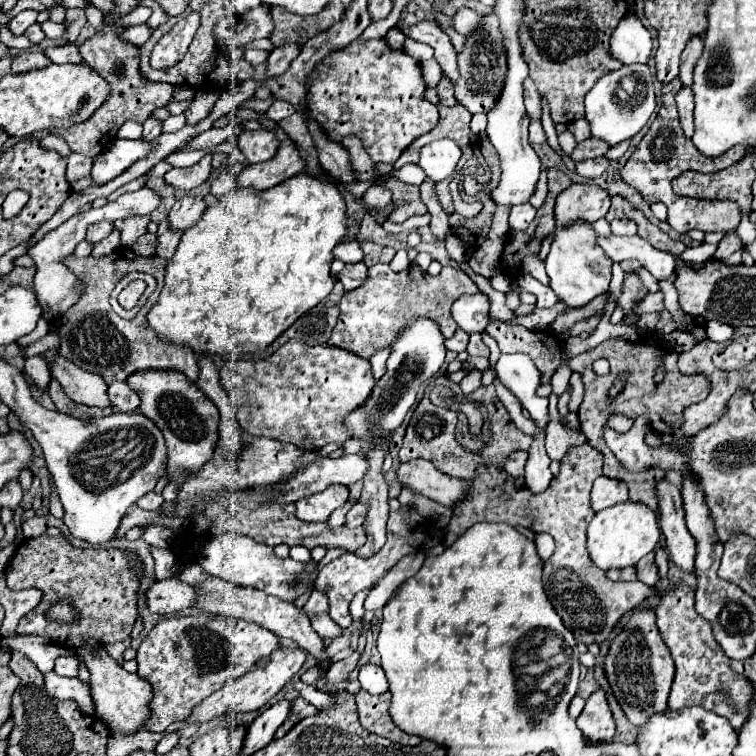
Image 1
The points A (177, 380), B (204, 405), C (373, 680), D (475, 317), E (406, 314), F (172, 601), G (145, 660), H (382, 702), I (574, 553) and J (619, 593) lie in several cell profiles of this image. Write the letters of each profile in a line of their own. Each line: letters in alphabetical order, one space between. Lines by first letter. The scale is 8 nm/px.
A B
C
D
E
F
G
H
I J

